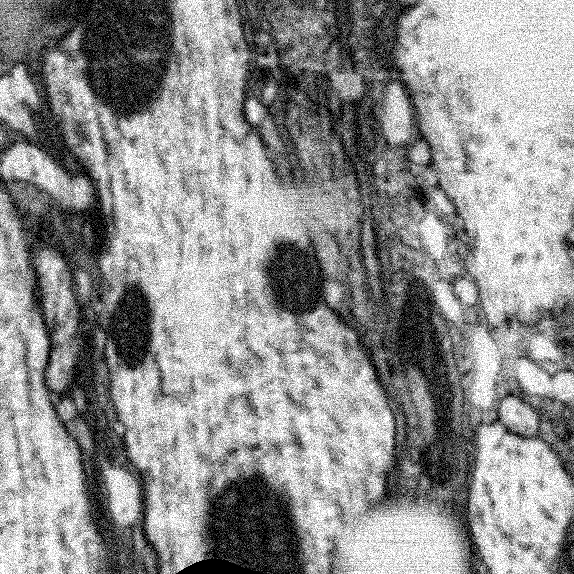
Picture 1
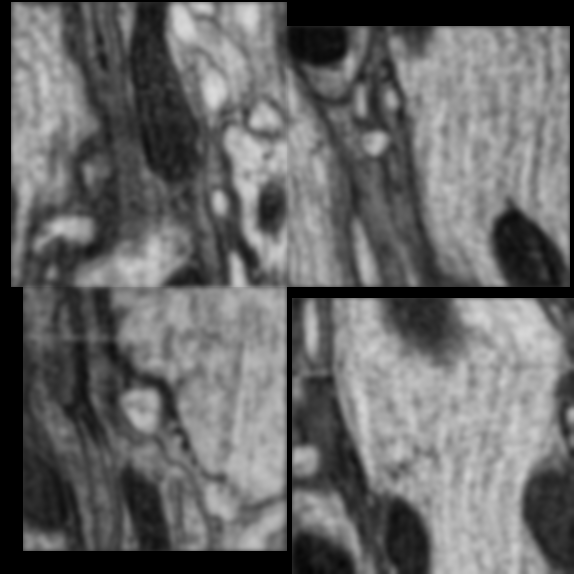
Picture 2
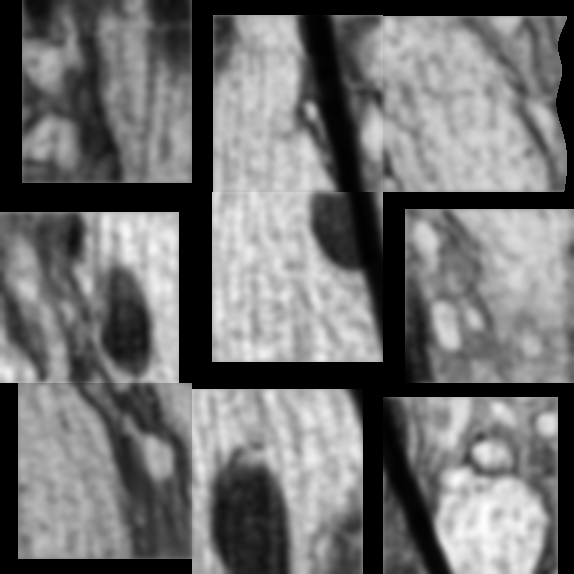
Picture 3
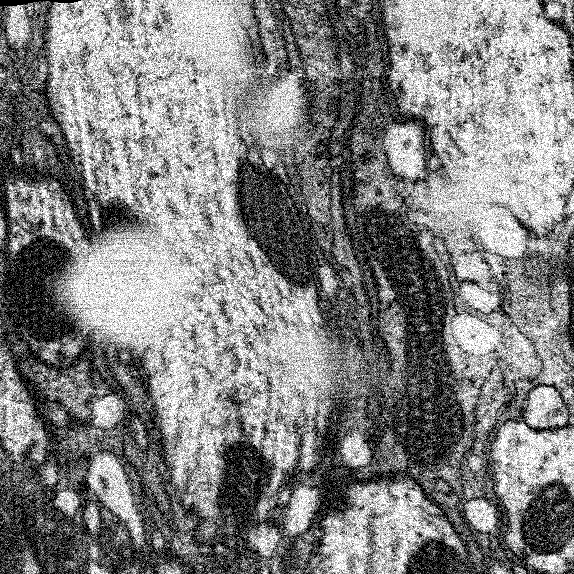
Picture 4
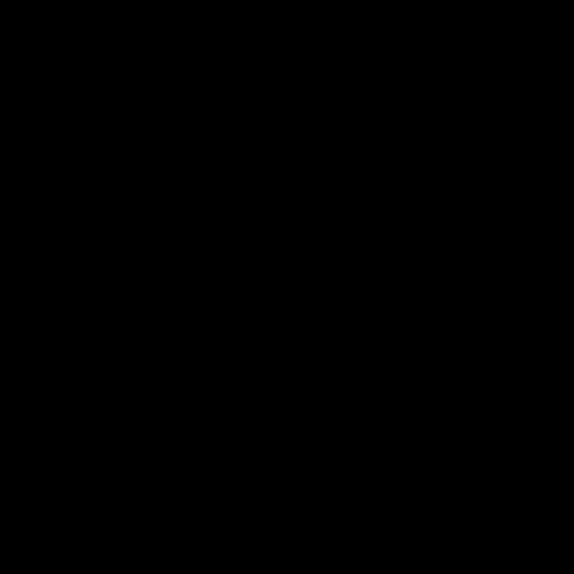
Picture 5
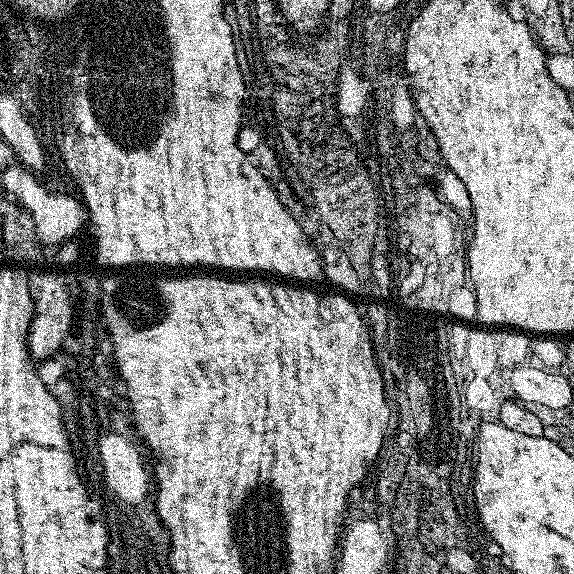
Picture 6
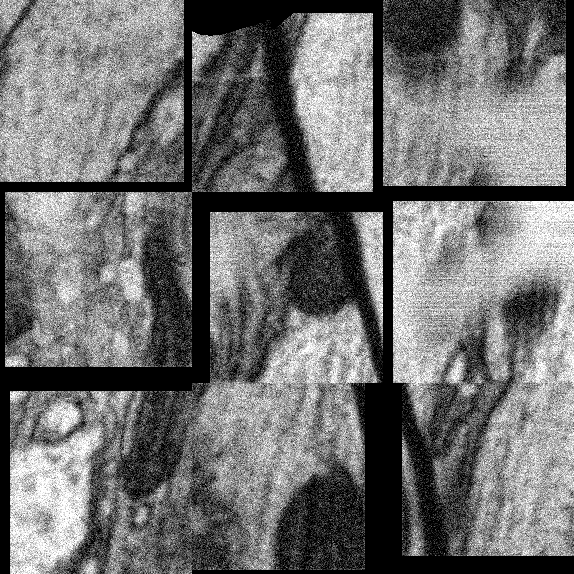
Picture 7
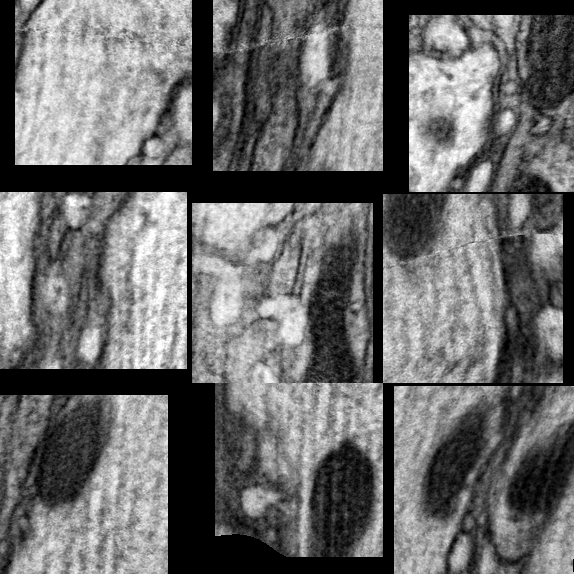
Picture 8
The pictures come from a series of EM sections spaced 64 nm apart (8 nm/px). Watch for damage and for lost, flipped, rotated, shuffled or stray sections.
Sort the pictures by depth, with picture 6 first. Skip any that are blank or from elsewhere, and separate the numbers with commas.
6, 1, 3, 7, 8, 2, 4

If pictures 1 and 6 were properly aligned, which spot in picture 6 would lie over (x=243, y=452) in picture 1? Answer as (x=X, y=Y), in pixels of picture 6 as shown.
(x=271, y=437)

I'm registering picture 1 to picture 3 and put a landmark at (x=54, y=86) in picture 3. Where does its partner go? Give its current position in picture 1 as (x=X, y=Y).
(x=15, y=112)

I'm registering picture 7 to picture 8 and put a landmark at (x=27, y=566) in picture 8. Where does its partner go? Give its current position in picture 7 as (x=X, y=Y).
(x=284, y=370)

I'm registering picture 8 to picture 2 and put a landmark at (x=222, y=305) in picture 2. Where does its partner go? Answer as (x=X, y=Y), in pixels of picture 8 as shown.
(x=134, y=11)

